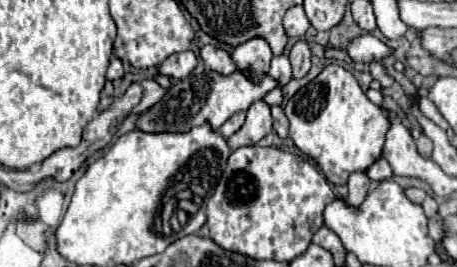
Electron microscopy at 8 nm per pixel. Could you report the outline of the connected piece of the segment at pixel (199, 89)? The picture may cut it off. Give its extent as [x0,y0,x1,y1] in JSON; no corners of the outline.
[135,70,275,134]

